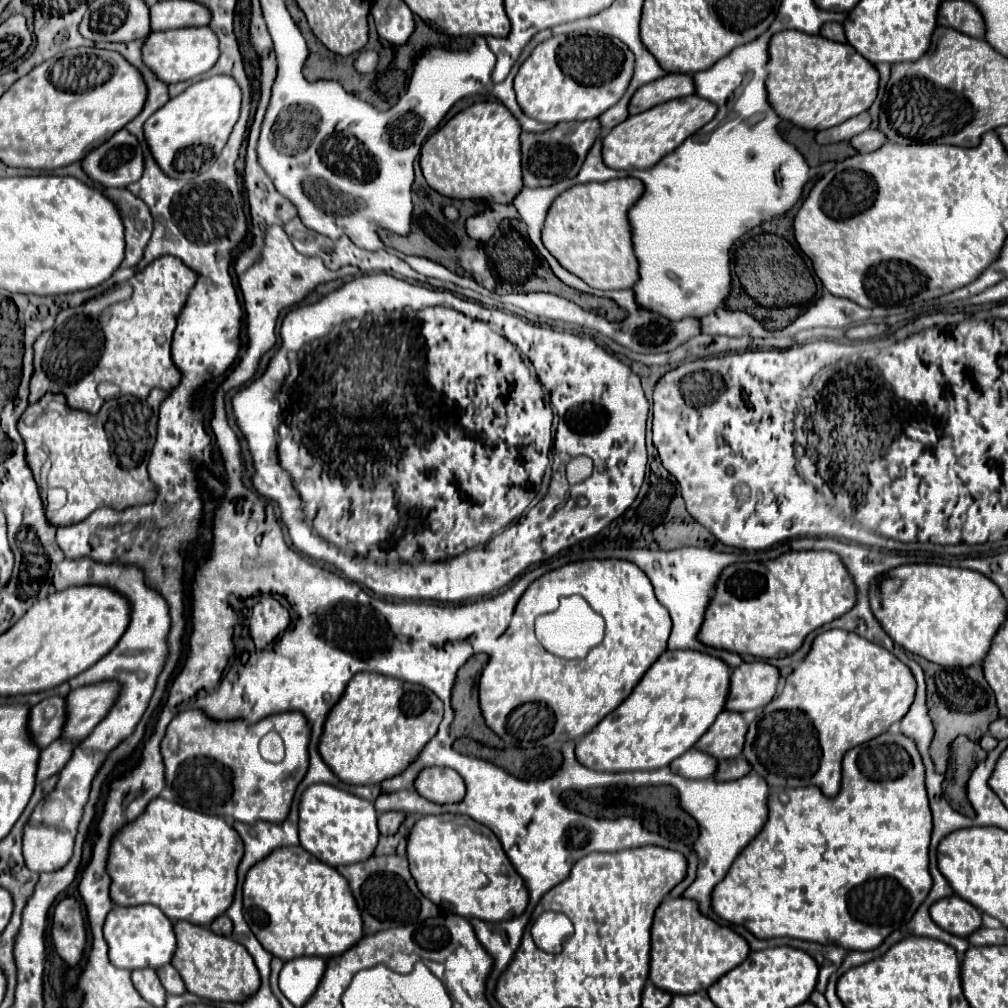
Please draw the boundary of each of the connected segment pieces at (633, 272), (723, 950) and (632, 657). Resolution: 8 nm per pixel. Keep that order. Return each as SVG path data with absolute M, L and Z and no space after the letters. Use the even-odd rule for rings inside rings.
M638 178L576 184L564 190L546 214L542 244L574 276L600 290L632 288L638 280L638 260L632 252L632 234L626 212L642 196Z
M664 898L654 912L650 928L650 972L648 980L668 994L692 994L710 988L720 976L746 960L750 948L730 928L720 928L714 920L702 916L692 900Z
M582 560L582 562L570 562L570 564L566 564L566 566L558 568L558 570L552 570L552 572L548 572L548 574L540 576L538 580L534 580L534 582L528 586L528 590L522 594L522 598L518 600L518 604L516 604L516 608L514 608L512 622L510 622L510 626L508 626L508 630L506 630L508 646L510 646L508 652L504 652L502 656L492 656L492 658L488 660L488 664L486 664L486 668L482 670L482 676L480 676L480 682L478 682L478 698L480 698L482 716L484 716L486 724L488 724L488 728L494 730L506 744L518 746L518 748L522 748L522 746L526 748L528 744L532 744L532 746L550 746L550 744L554 744L554 742L564 742L562 732L582 732L582 736L584 736L586 732L590 732L608 712L612 712L612 710L632 692L632 688L638 684L638 680L644 676L644 672L646 672L646 670L658 660L658 656L666 650L666 642L668 642L668 636L670 636L670 626L672 626L672 622L670 622L670 616L668 616L668 610L656 600L648 576L644 576L644 572L640 572L640 568L636 568L636 564L632 564L632 562L628 562L628 560ZM562 594L580 594L580 596L584 596L584 600L592 606L592 610L598 612L598 614L606 620L606 636L604 636L602 644L598 644L584 660L564 660L564 658L556 658L556 656L552 656L550 652L546 652L546 650L538 644L538 640L536 640L536 636L534 636L534 620L536 620L540 614L546 614L546 612L556 610L558 598L560 598Z

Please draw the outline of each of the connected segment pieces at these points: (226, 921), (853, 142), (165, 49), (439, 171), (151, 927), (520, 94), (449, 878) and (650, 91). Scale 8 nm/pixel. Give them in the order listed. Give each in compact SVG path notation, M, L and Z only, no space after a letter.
M222 914L220 918L216 918L216 920L210 924L210 928L212 928L216 934L230 936L230 934L232 934L232 920L230 920L226 914Z
M864 130L864 132L856 134L854 138L850 138L850 146L862 154L880 148L884 142L886 140L884 140L882 132L878 132L878 130Z
M208 26L152 32L142 46L142 62L164 84L176 84L176 82L192 80L192 78L208 72L216 64L218 56L220 56L220 50L216 44L216 34Z
M482 100L466 110L458 112L450 118L442 128L432 132L428 140L420 148L420 170L428 182L428 186L442 196L448 198L472 198L472 200L488 200L498 204L510 204L518 190L522 190L520 182L520 124L518 120L504 108L500 102Z
M152 904L112 908L104 920L104 940L108 944L108 960L116 968L136 970L136 968L160 968L170 964L172 952L176 950L176 934L172 922Z
M594 30L552 36L540 42L520 66L514 78L514 92L522 112L540 122L558 124L570 120L598 118L614 106L628 88L634 72L634 56L616 38L600 36Z
M466 814L422 816L408 834L408 866L420 892L436 906L446 904L464 918L502 922L520 916L528 906L528 892L506 858L498 838Z
M666 74L658 80L644 84L642 88L638 88L634 92L634 96L630 98L628 112L640 114L640 112L644 112L656 104L668 102L674 98L682 98L682 96L690 96L690 94L694 94L694 80L690 76Z

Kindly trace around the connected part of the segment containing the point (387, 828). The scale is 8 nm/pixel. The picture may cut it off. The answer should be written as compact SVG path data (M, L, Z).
M384 812L378 816L378 830L382 836L390 836L396 834L398 826L402 824L404 814L402 812Z

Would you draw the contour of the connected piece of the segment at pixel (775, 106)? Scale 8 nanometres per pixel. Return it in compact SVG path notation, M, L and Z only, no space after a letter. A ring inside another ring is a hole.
M782 30L768 44L768 104L782 118L804 130L832 128L870 108L878 94L878 72L850 44Z

